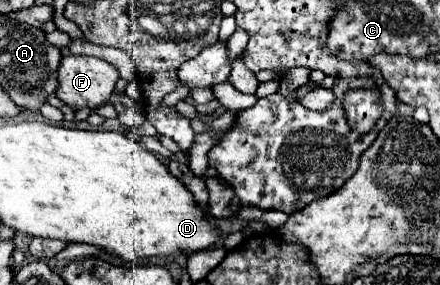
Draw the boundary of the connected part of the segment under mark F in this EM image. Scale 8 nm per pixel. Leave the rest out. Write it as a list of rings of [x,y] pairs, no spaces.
[[[66,55],[62,59],[62,65],[58,69],[58,91],[56,91],[56,97],[60,97],[64,103],[68,103],[70,107],[74,109],[80,109],[80,107],[100,107],[108,101],[108,97],[114,93],[114,85],[118,81],[120,73],[118,69],[104,61],[104,59],[98,59],[98,57],[86,57],[86,55]]]

